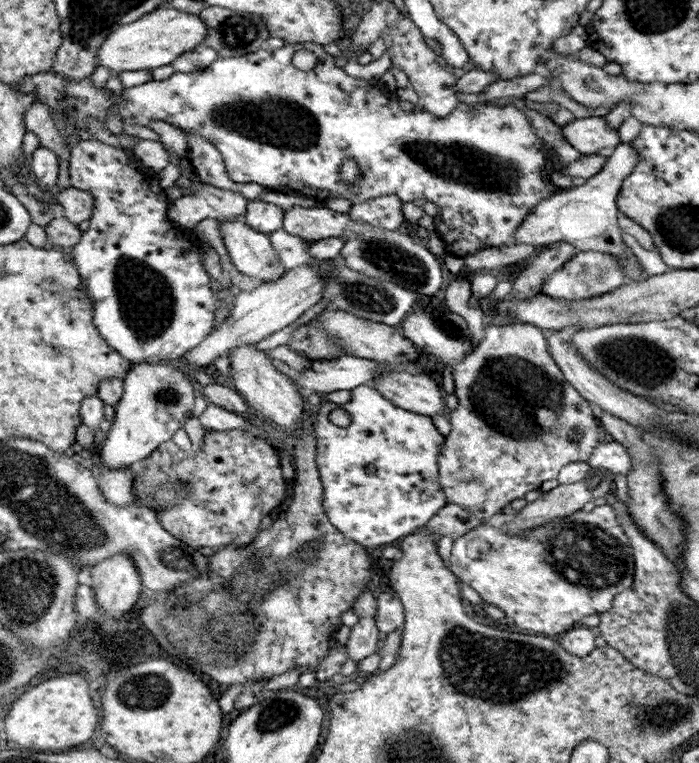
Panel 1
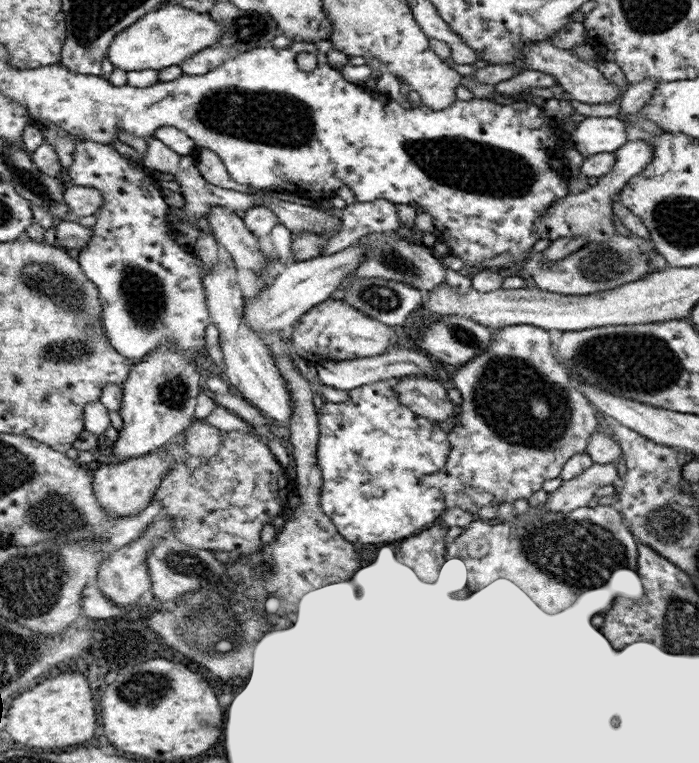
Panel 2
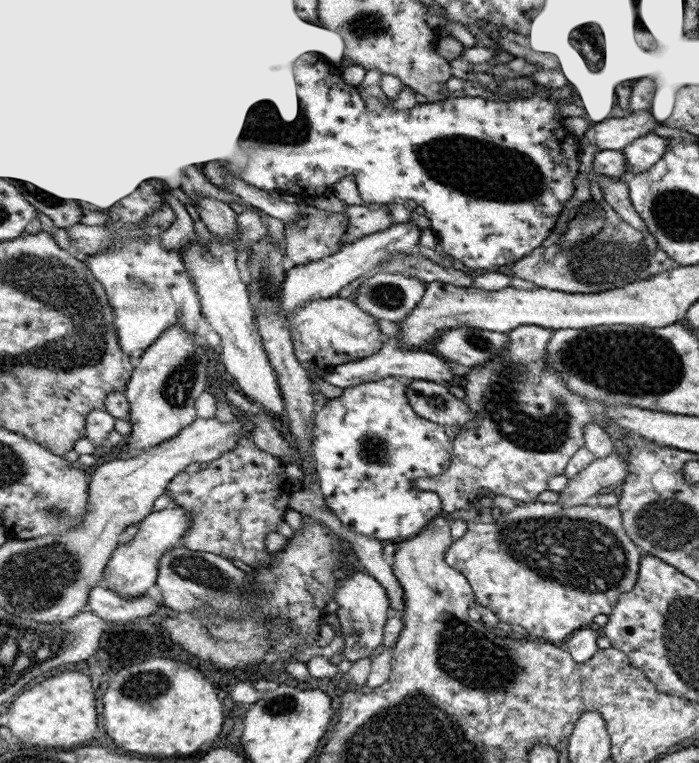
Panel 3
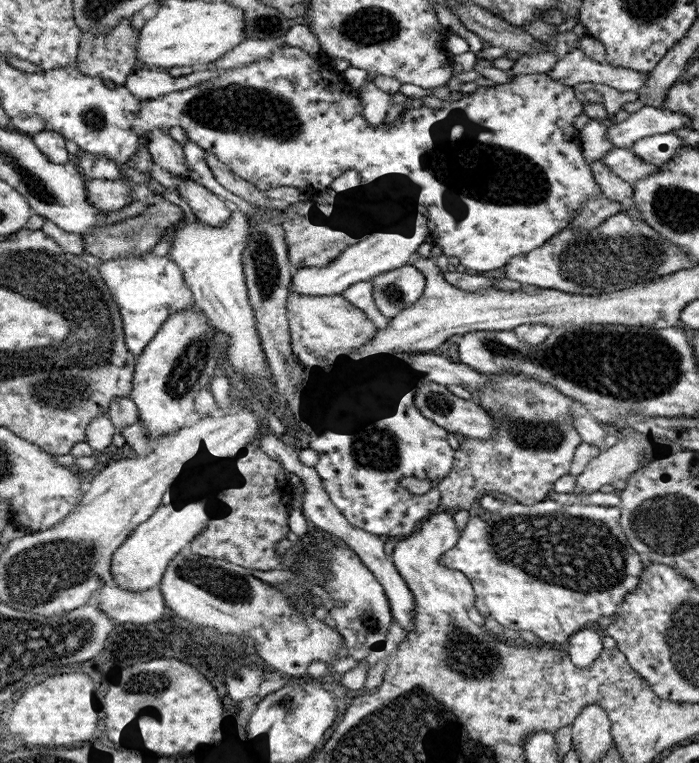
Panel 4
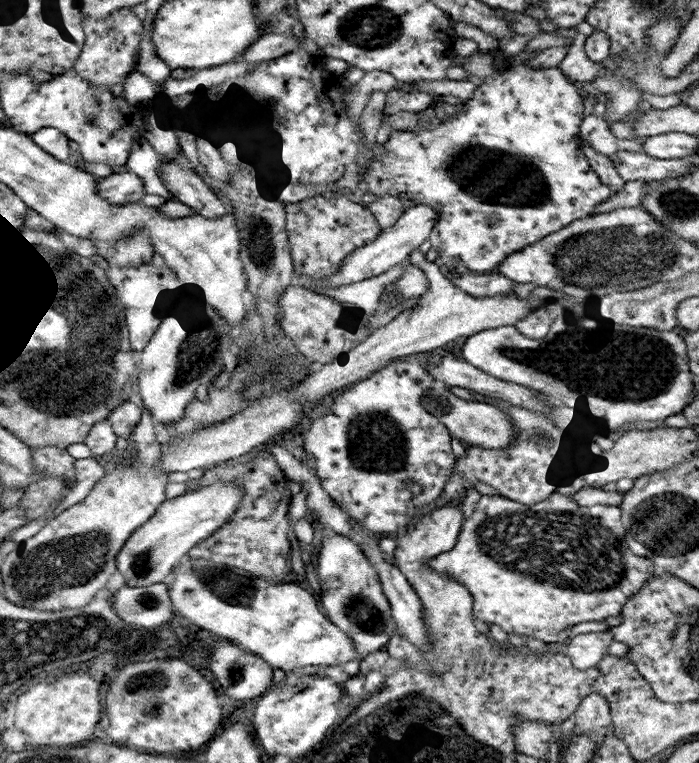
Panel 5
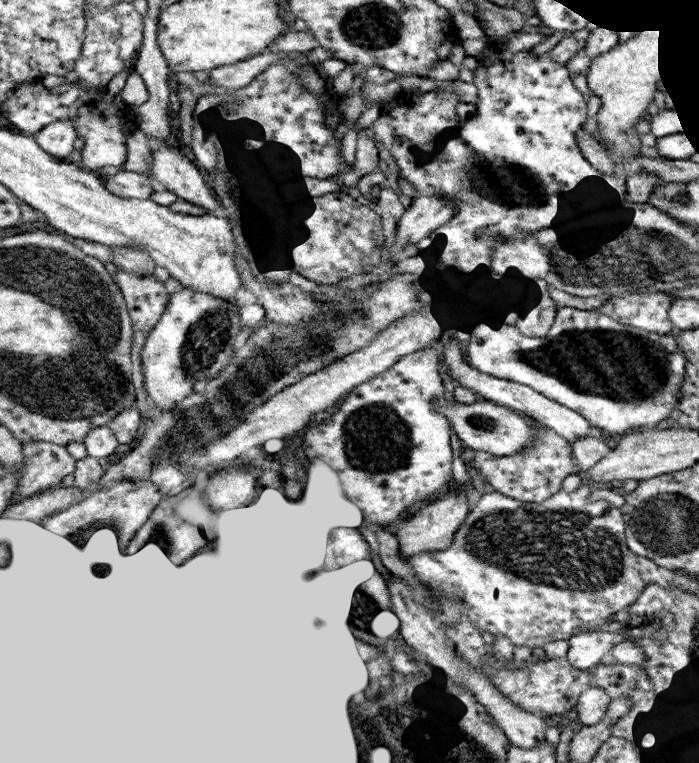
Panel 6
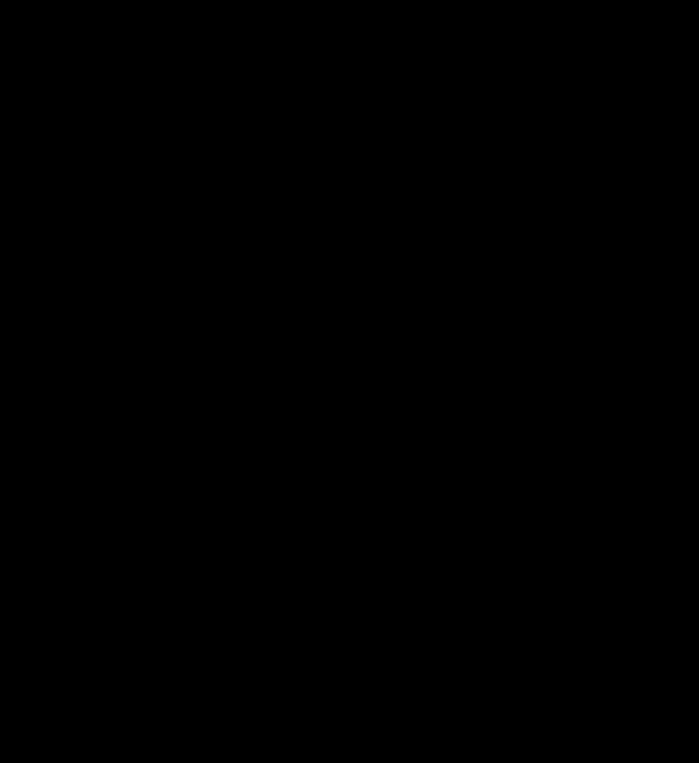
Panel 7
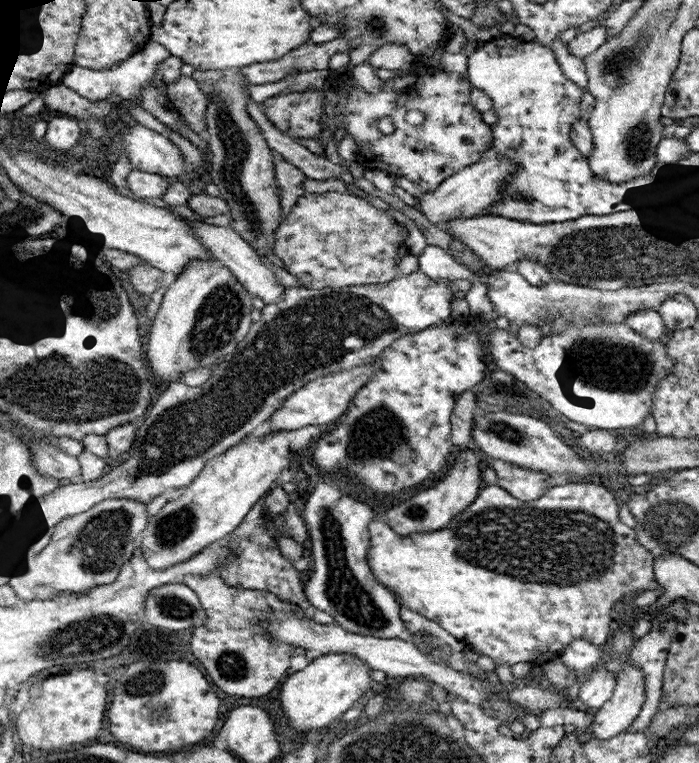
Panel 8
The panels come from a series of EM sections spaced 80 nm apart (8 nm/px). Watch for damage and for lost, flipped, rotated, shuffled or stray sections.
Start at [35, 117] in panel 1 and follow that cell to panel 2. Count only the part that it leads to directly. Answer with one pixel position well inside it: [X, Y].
[64, 144]

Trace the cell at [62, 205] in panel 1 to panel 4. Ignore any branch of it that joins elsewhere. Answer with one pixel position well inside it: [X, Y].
[111, 195]

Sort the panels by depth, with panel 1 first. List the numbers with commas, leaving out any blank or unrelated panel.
1, 2, 3, 4, 5, 6, 8

